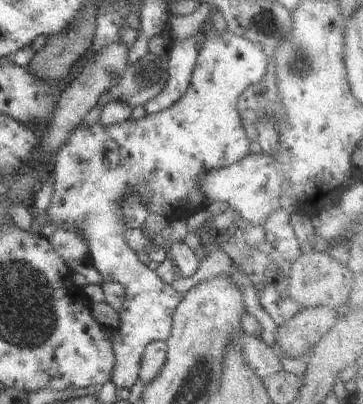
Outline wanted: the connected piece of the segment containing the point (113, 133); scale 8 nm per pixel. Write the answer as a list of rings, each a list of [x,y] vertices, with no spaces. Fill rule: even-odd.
[[[208,19],[201,25],[202,29],[202,41],[200,41],[201,50],[199,51],[199,57],[197,59],[192,79],[190,82],[190,87],[184,92],[184,95],[178,99],[176,103],[173,103],[170,107],[165,110],[146,114],[144,117],[135,120],[125,120],[121,123],[111,124],[109,126],[102,126],[100,122],[94,122],[93,124],[78,124],[74,129],[68,133],[68,137],[64,140],[64,143],[59,147],[56,155],[55,169],[52,172],[54,178],[53,184],[53,194],[50,206],[46,213],[50,215],[50,223],[52,226],[60,227],[63,223],[69,223],[75,225],[82,234],[82,237],[87,241],[88,255],[87,260],[84,262],[94,265],[96,269],[102,274],[103,279],[106,282],[116,282],[119,283],[124,288],[123,293],[123,304],[122,310],[119,311],[119,327],[113,333],[113,342],[111,346],[113,347],[113,352],[115,355],[115,366],[112,370],[112,381],[117,385],[118,388],[128,387],[131,388],[134,382],[139,377],[141,359],[143,358],[143,353],[149,343],[155,341],[166,341],[172,331],[172,317],[180,300],[183,298],[183,294],[172,288],[172,286],[158,276],[156,271],[148,268],[147,265],[142,263],[137,256],[135,251],[130,249],[130,246],[126,243],[124,239],[125,231],[128,228],[125,226],[123,215],[121,214],[121,203],[123,202],[123,197],[130,192],[136,192],[142,201],[146,204],[150,213],[159,213],[168,218],[169,221],[173,219],[181,220],[187,219],[191,214],[197,213],[199,211],[206,210],[205,207],[205,193],[201,188],[201,180],[203,175],[206,175],[210,170],[217,170],[218,168],[225,168],[226,166],[232,165],[237,161],[240,161],[242,157],[250,153],[249,138],[246,135],[246,131],[243,128],[243,123],[241,121],[241,115],[238,111],[237,101],[240,94],[250,85],[257,84],[264,77],[269,67],[269,61],[264,50],[255,43],[248,41],[242,36],[234,35],[230,30],[225,29],[223,33],[217,33],[216,28],[213,26],[211,21]]]

